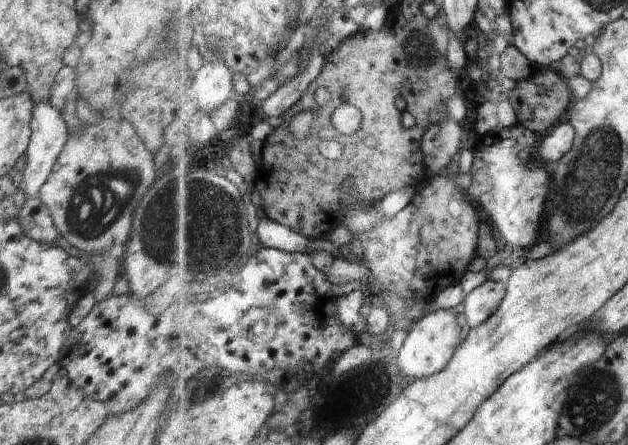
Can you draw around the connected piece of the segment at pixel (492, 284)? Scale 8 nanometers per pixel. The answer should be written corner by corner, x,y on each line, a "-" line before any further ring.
487,279
464,300
464,314
466,330
469,331
486,320
489,320
506,300
508,287
506,283

